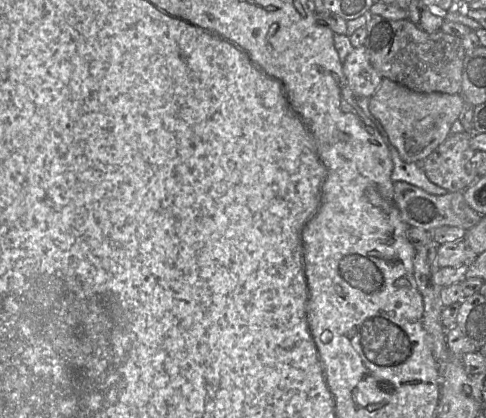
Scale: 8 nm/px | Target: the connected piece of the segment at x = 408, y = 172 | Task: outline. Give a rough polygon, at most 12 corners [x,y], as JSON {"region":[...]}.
{"region":[[377,118],[373,123],[393,161],[392,180],[408,182],[434,195],[448,191],[433,182],[417,163],[401,159]]}

